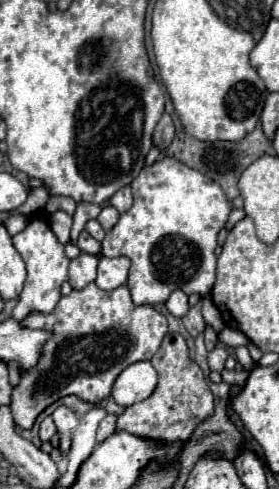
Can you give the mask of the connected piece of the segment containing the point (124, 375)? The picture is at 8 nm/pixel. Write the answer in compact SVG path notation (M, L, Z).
M139 361L121 371L113 385L113 399L117 405L129 407L133 403L145 401L157 387L157 371L151 361Z

